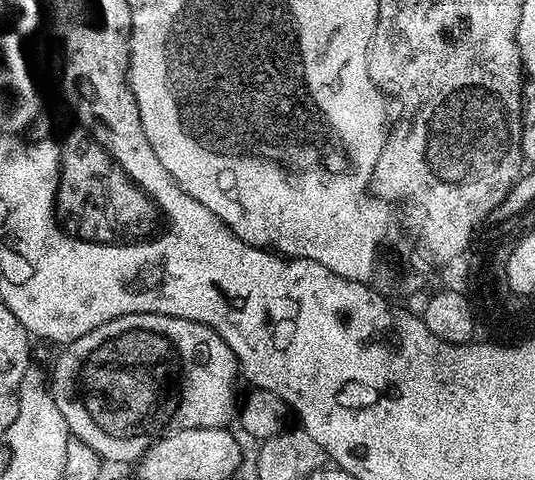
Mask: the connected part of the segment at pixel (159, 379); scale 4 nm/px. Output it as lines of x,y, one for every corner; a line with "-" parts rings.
129,314
69,343
48,381
50,395
56,408
60,408
60,416
64,416
71,435
84,440
84,444
102,459
107,458
116,464
134,464
148,449
146,434
161,436
172,430
229,427
230,416
236,412
234,389
240,383
240,367
232,348
178,350
178,354
170,354
170,326
194,326
195,322
163,314

